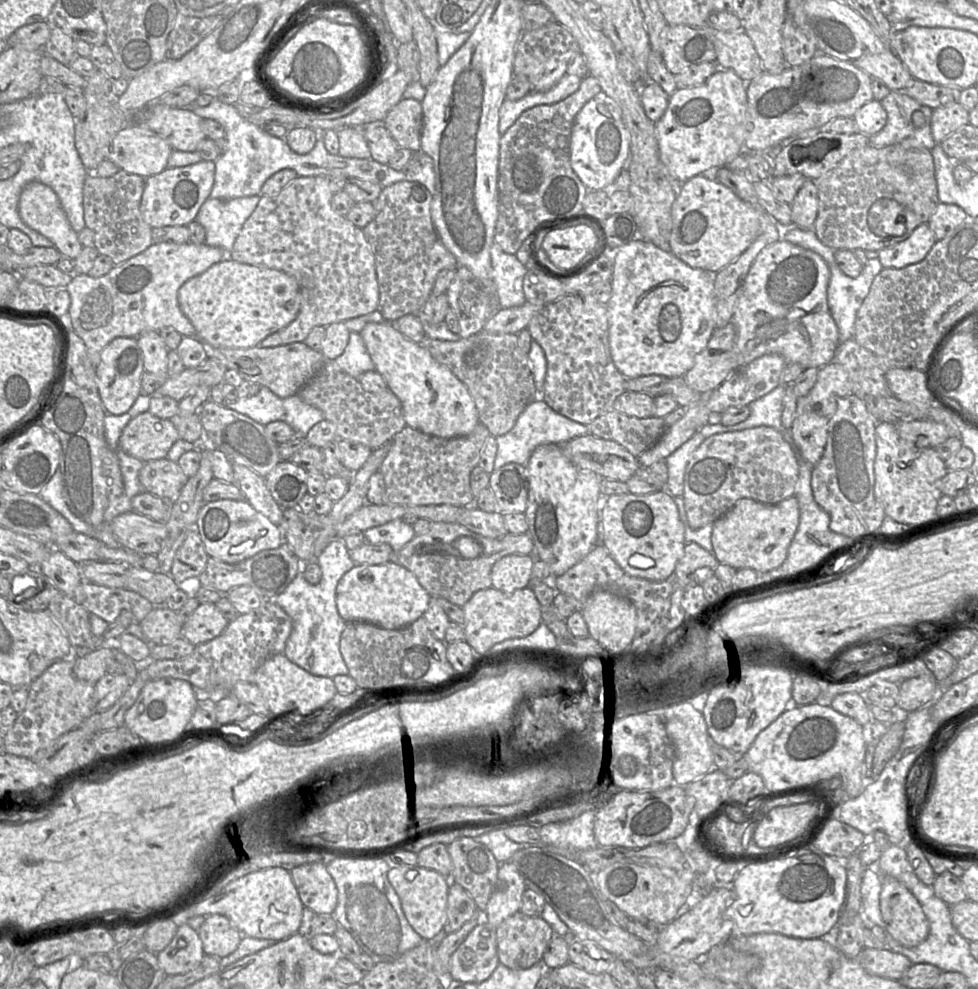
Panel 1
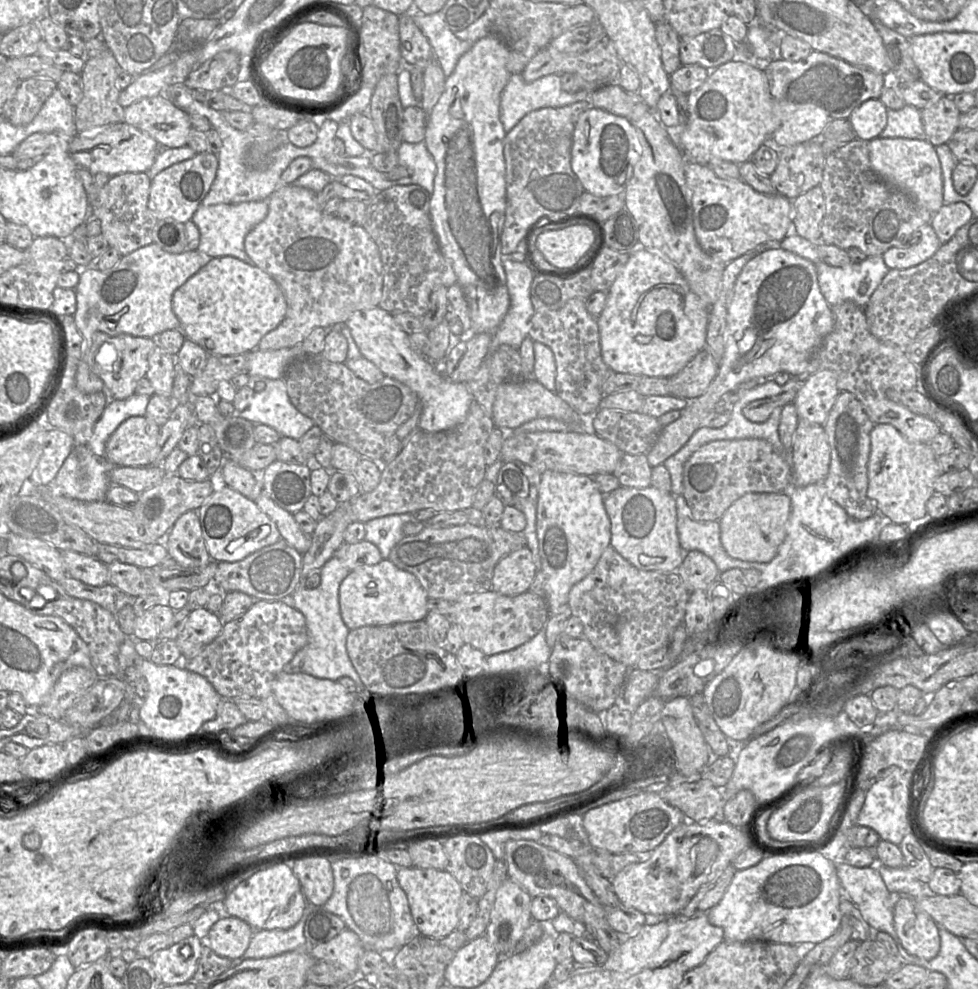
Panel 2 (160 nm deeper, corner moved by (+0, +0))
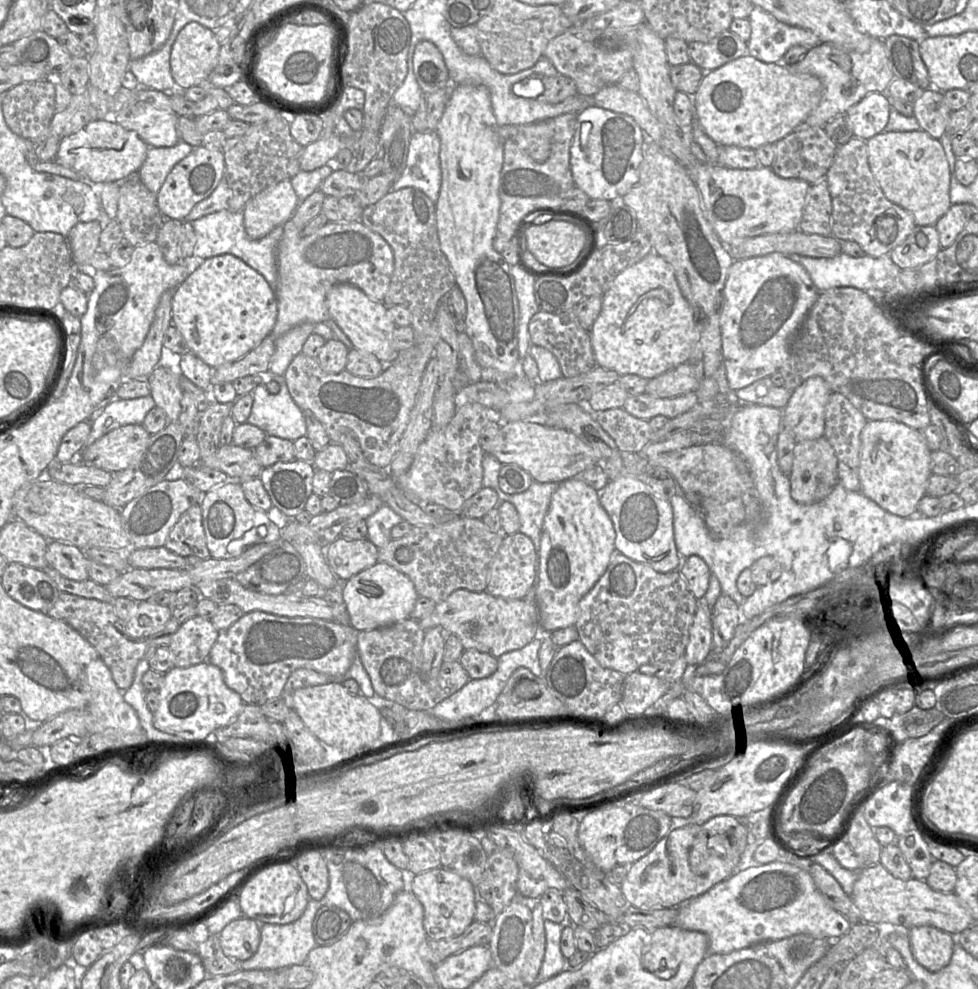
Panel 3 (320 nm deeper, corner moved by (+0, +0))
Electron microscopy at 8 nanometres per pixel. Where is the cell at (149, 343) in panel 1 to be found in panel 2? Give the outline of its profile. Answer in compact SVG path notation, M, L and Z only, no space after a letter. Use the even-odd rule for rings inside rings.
M156 345L148 356L146 377L151 382L155 394L171 398L174 379L173 356L160 345Z

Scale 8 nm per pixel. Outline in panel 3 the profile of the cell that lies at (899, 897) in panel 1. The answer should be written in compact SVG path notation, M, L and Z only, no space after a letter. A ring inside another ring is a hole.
M930 925L909 929L911 951L916 961L931 972L946 967L952 957L956 937Z

